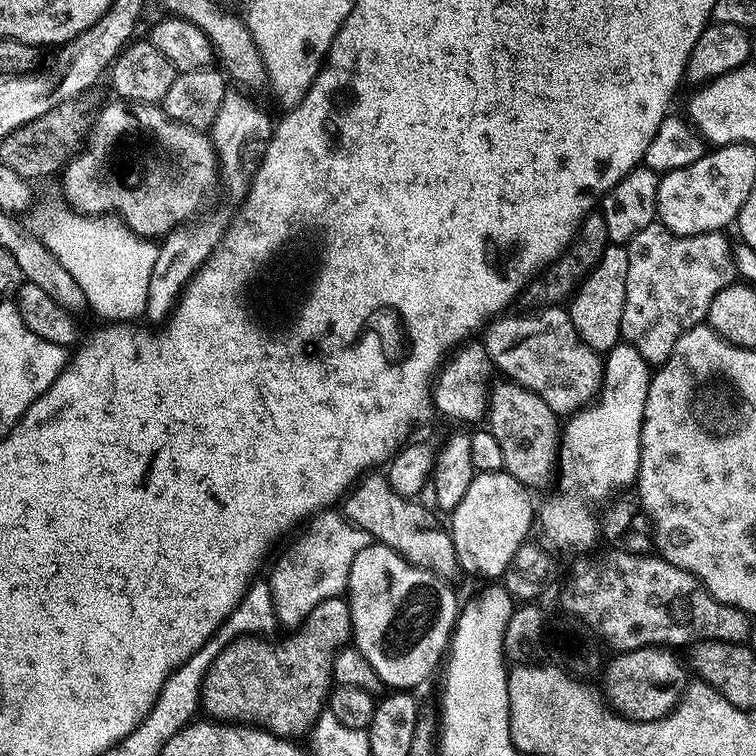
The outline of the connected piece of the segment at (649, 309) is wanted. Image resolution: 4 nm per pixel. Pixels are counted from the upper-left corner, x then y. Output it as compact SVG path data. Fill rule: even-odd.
M657 222L646 226L646 230L634 234L634 238L628 241L626 247L630 270L626 270L626 306L622 310L620 335L623 343L634 346L634 350L642 354L649 366L665 364L674 350L674 342L678 342L686 330L707 317L710 302L714 302L714 294L737 279L735 262L732 261L733 245L724 235L723 231L719 231L679 236Z

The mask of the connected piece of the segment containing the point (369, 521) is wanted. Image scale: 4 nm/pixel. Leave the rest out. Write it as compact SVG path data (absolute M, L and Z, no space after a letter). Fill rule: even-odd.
M376 474L365 475L343 497L343 515L347 516L352 523L357 524L359 528L369 532L373 541L394 549L399 556L404 557L410 563L430 570L435 576L441 578L453 578L452 576L458 575L460 560L462 564L461 553L457 552L454 546L451 531L447 527L440 528L439 522L436 521L437 513L431 507L428 509L416 504L420 502L415 499L394 494L394 490L388 485L383 475L372 475Z

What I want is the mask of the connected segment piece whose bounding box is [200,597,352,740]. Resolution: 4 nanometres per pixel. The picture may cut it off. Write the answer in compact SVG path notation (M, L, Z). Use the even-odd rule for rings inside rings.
M334 597L320 602L293 632L281 644L272 642L264 636L247 634L236 637L231 644L227 644L218 654L218 658L208 667L204 675L204 685L200 687L200 708L205 717L216 722L243 724L263 728L284 739L297 739L296 736L307 735L315 727L316 720L325 711L331 691L335 685L333 678L333 662L336 654L345 647L351 639L352 615L347 601L343 597ZM284 674L288 680L300 686L300 696L294 702L276 702L276 698L268 694L268 676Z

